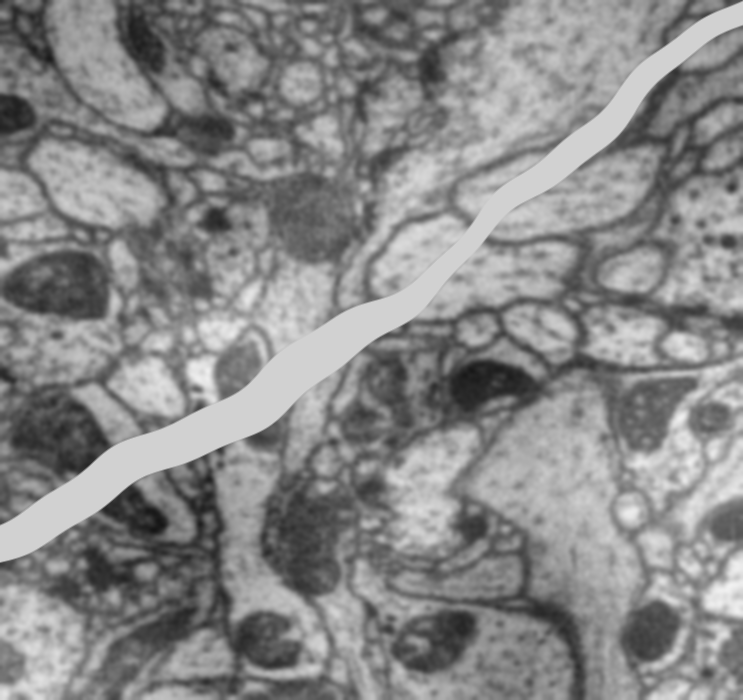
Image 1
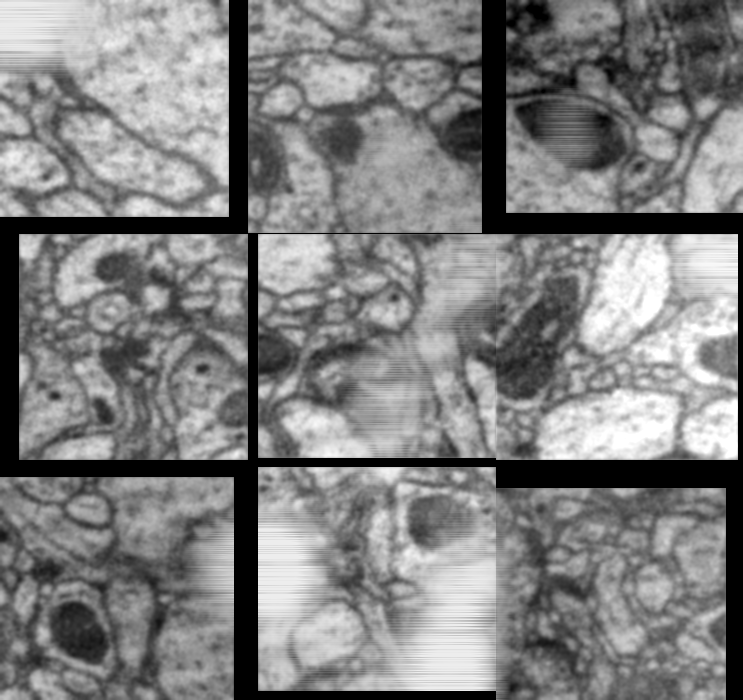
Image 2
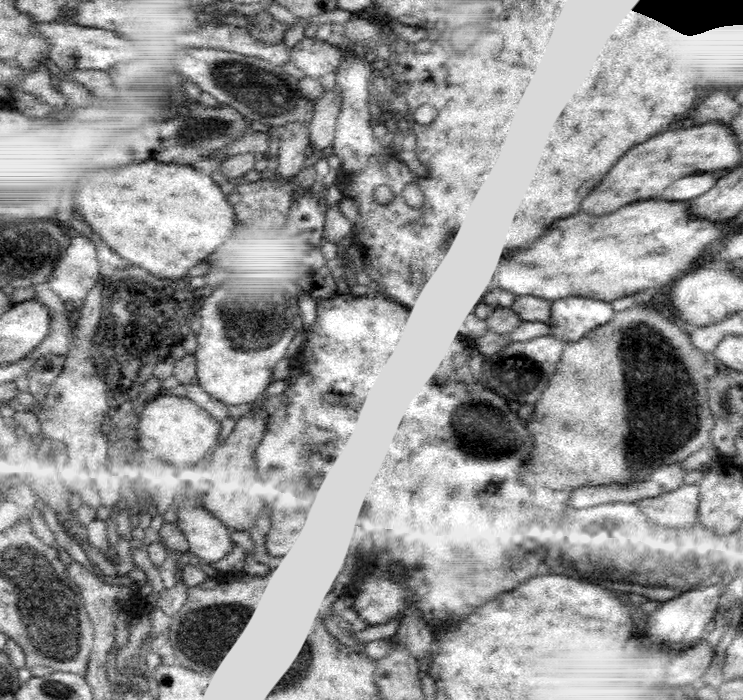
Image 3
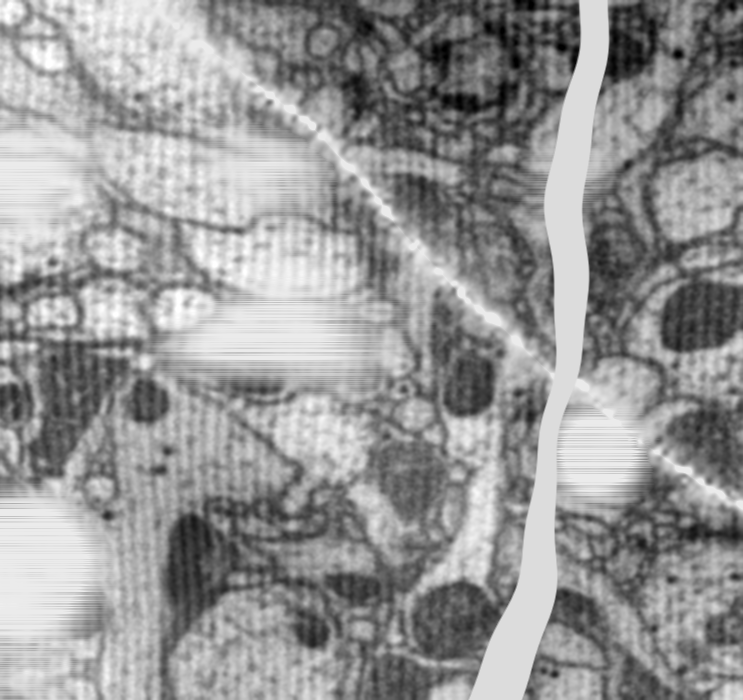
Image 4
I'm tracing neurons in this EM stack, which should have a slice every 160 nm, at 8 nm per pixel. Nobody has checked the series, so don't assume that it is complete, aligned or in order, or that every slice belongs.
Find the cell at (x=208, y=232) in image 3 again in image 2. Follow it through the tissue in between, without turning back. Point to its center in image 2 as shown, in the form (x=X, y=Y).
(x=614, y=433)

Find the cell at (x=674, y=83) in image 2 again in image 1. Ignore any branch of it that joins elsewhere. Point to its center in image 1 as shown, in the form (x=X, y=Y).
(x=472, y=691)

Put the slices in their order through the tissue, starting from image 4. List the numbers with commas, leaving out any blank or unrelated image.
4, 1, 2, 3

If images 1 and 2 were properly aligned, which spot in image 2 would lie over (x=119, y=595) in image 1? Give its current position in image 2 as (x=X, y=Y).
(x=137, y=340)

